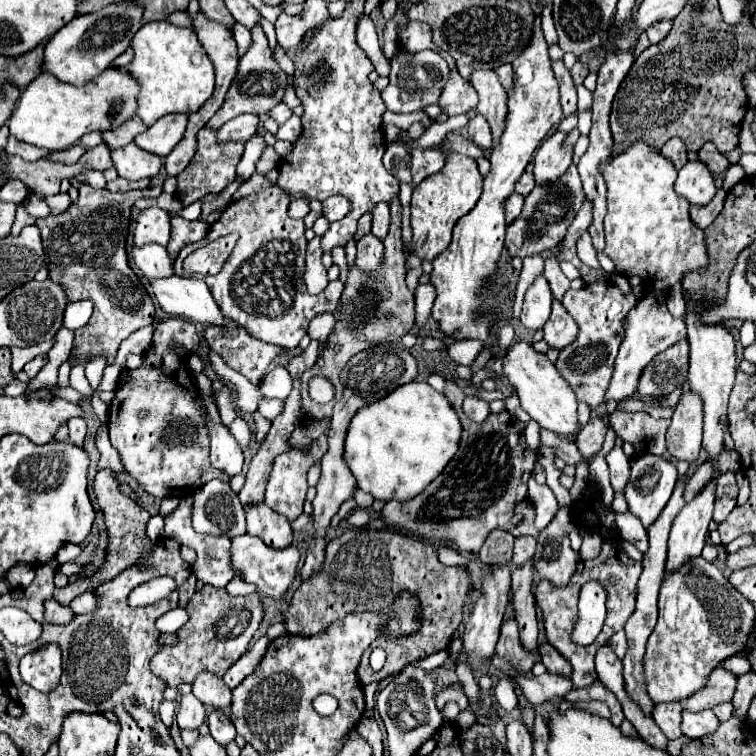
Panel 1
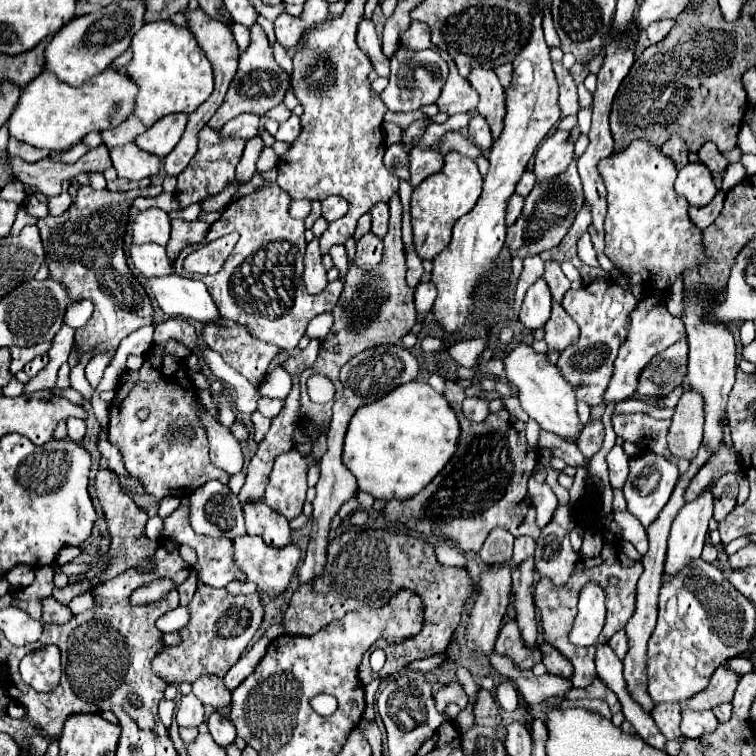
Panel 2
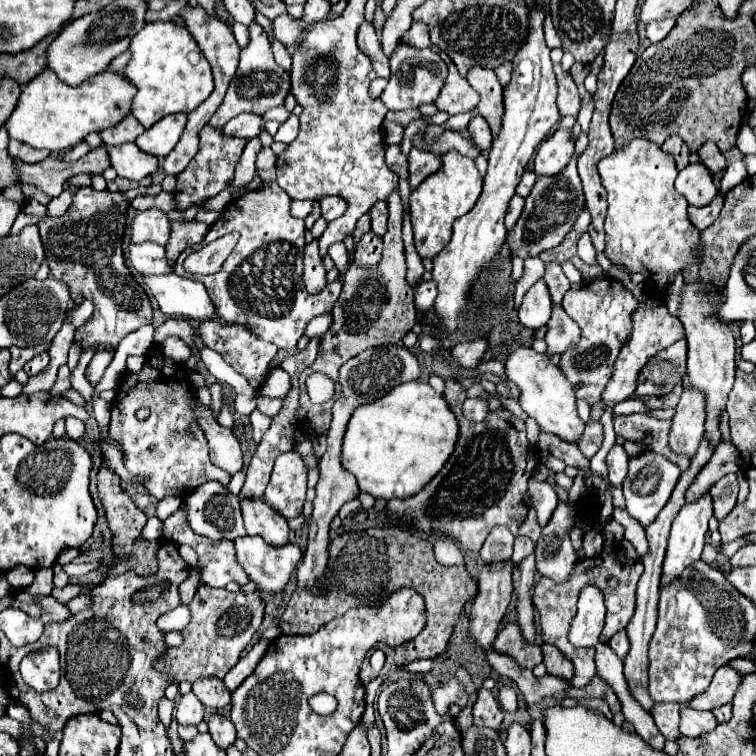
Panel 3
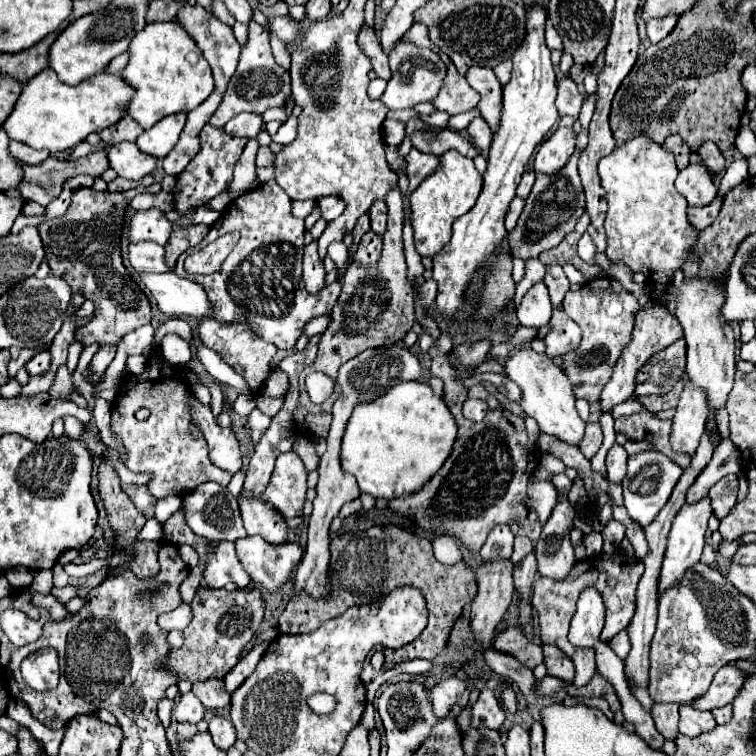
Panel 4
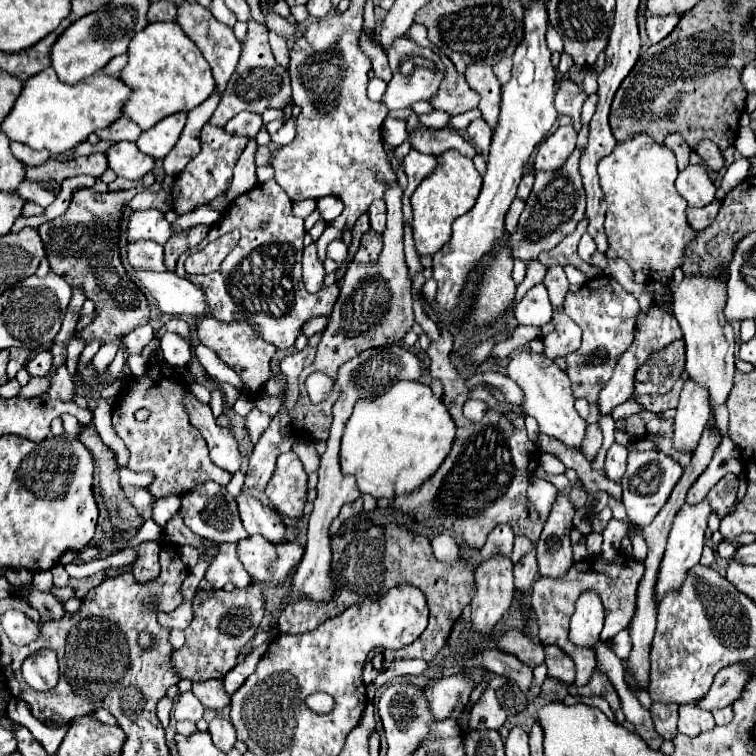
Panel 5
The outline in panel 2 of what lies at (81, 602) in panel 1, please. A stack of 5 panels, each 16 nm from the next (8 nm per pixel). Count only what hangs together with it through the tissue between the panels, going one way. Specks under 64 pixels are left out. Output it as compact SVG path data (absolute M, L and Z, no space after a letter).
M88 590L88 592L84 592L84 594L80 594L78 598L72 600L70 610L72 610L74 614L82 614L82 612L86 612L86 610L94 610L94 606L96 606L96 600L94 600L92 592Z

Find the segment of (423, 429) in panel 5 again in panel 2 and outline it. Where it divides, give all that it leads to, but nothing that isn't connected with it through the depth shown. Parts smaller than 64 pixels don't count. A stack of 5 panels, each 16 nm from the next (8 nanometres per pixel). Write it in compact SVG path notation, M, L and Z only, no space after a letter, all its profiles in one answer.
M408 382L378 402L358 408L352 416L346 440L344 440L344 464L356 476L358 488L380 500L408 500L422 492L448 464L458 448L460 422L456 412L448 406L444 394L434 392L432 386L424 382Z

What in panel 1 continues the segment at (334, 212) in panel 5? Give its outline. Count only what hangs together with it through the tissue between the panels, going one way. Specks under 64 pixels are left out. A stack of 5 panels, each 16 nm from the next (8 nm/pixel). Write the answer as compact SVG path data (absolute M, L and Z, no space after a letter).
M330 196L328 200L322 202L322 206L324 206L324 216L330 222L342 220L350 212L350 200L346 200L344 196Z

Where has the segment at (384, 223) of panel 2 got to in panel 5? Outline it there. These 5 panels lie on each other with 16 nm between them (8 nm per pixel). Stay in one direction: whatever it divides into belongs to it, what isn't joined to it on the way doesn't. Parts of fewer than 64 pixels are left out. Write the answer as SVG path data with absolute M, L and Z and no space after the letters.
M374 200L374 204L368 208L368 216L370 216L370 226L374 232L384 232L384 224L386 224L386 204L382 200Z

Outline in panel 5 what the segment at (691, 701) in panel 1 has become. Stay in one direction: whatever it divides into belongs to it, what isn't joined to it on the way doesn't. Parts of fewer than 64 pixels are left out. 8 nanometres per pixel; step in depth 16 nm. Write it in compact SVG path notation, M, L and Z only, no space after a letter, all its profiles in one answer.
M738 664L722 668L716 674L712 688L708 690L708 696L704 696L704 700L698 700L694 706L704 708L704 710L714 710L714 708L724 708L724 706L732 704L740 696L742 688L750 676L752 674L746 668L740 668Z

